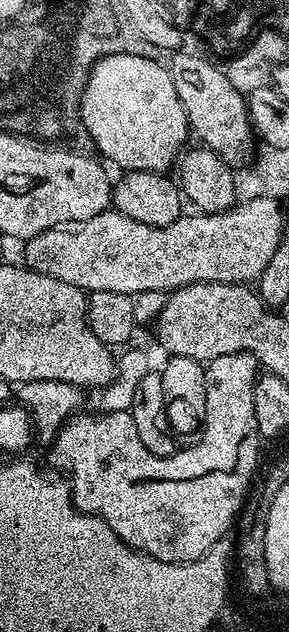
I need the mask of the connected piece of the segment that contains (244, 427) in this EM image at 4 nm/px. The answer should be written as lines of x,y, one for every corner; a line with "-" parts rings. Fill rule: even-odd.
235,352
227,356
219,356
215,360
211,360
205,366
205,379
207,380
207,404
205,405
205,417
201,430
201,439
194,446
178,449
176,454
160,458
151,452
147,452
147,448
143,448
143,440
139,440
139,432
135,432
135,420
129,415
128,409
113,410
110,414
85,414
86,412
78,413
76,416
69,419
62,426
56,438
51,443
53,449
52,465
58,471
64,472
67,475
67,481
73,492
73,505
85,514
95,514
103,519
108,526
114,530
121,538
125,545
136,550
137,553
146,555
155,560
163,560
164,562
176,562
178,564
188,564
199,560
207,551
214,546
220,538
226,537
230,532
229,529
238,521
239,515
242,513
243,507
246,505
245,493
249,490
249,481
253,478
253,473
257,470
257,453
261,450
263,439
257,432
255,424
255,384
259,377
259,363
254,354
246,354
245,352

